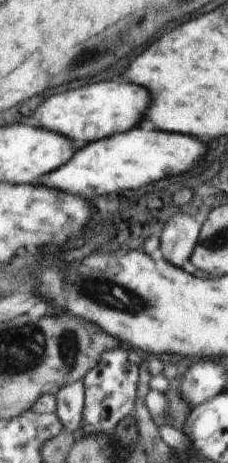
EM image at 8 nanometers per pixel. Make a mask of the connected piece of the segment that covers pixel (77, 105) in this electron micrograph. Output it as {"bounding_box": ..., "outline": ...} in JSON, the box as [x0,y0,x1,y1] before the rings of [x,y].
{"bounding_box":[33,81,151,149],"outline":[[[99,81],[99,83],[91,83],[91,85],[83,85],[79,89],[69,89],[65,93],[57,93],[53,97],[49,97],[43,105],[39,105],[33,113],[33,117],[39,119],[39,125],[42,128],[54,131],[55,133],[64,135],[77,143],[77,149],[81,149],[81,145],[99,141],[111,137],[115,133],[123,133],[129,131],[133,127],[137,127],[143,117],[145,111],[151,105],[151,97],[145,89],[129,83],[129,81]]]}

